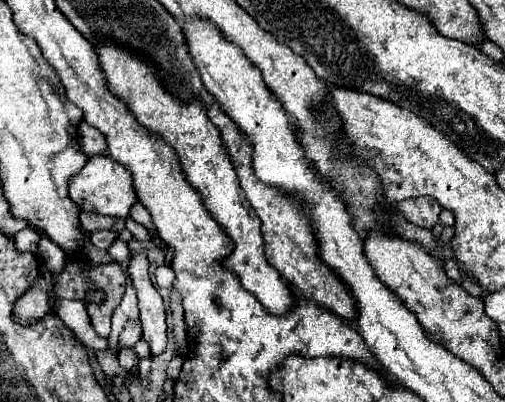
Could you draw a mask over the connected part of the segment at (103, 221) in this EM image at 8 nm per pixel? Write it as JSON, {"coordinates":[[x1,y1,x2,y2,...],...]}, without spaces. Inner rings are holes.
{"coordinates":[[81,213,81,225,85,231,93,233,99,229,115,229,115,233,121,233,125,229,125,219,113,219,113,217,101,217,99,213]]}

